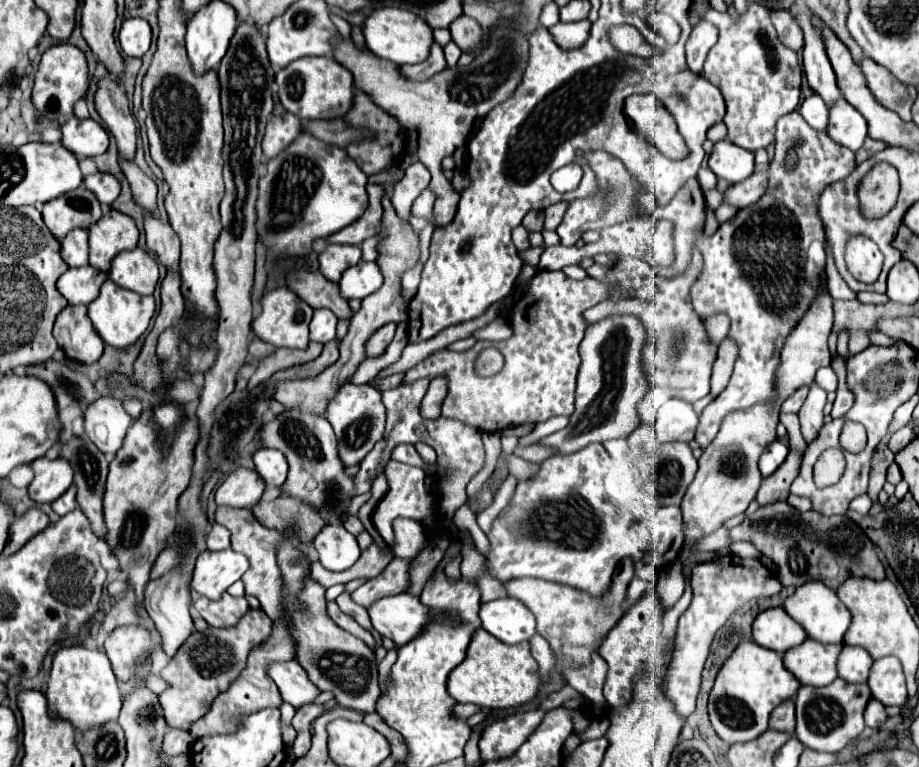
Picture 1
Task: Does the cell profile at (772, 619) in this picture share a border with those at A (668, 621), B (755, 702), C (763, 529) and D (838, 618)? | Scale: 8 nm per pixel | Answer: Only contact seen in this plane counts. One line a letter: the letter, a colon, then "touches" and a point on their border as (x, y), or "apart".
A: apart
B: touches (766, 647)
C: apart
D: touches (794, 620)

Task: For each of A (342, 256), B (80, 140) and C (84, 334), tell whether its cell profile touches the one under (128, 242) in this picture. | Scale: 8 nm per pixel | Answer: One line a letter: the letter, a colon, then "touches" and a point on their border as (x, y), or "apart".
A: apart
B: apart
C: apart

